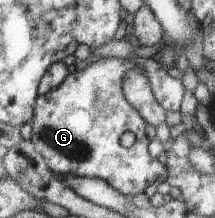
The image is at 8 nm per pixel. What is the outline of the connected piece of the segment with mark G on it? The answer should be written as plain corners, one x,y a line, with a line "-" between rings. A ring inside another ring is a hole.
130,56
127,59
116,57
100,59
84,70
69,73
59,88
47,94
39,95
35,116
30,121
32,126
30,140
55,175
97,177
103,179
106,183
110,183
112,187
115,187
115,190
121,191
124,195
133,196
141,194
149,184
159,185
167,180
167,168
157,158
151,158
151,154
147,150
149,138
145,134
146,119
137,114
138,110
126,101
125,92
122,90
125,74
137,67
147,75
156,102
166,111
180,110
185,92
181,79
171,77
167,73
168,68
163,66
160,61
135,56
-
124,132
133,132
136,136
134,144
129,148
123,147
121,141
119,141

